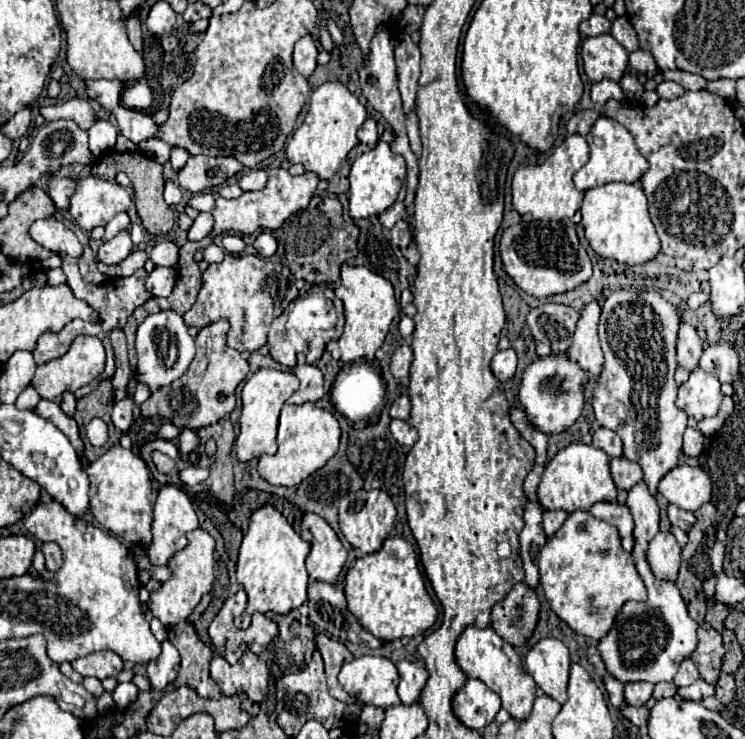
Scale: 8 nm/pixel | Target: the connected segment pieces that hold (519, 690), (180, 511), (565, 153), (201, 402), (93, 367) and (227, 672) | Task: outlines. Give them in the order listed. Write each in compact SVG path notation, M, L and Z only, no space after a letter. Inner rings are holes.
M469 626L457 640L455 656L457 656L457 664L467 674L467 678L483 680L489 688L493 688L493 692L497 692L501 696L501 706L511 714L511 718L515 718L515 720L529 718L533 702L535 702L535 694L537 694L537 684L523 670L521 658L515 652L515 648L509 642L505 642L501 636L497 636L497 632L493 632L493 628L481 630L481 628Z
M171 484L163 486L159 490L159 496L153 506L153 524L151 524L153 542L147 548L147 558L149 558L151 566L167 566L169 560L175 556L175 552L179 552L187 546L187 538L185 538L187 530L195 530L197 526L199 526L198 517L187 494L183 490L179 490L177 486L171 486Z
M571 134L557 146L543 164L521 166L513 176L513 208L531 214L535 220L571 218L581 206L581 192L573 184L573 174L589 160L589 146L581 134Z
M217 320L199 330L195 338L197 354L189 370L169 388L161 388L161 392L151 394L151 398L141 404L143 418L161 418L169 420L177 428L199 430L203 426L217 424L223 416L235 410L235 388L249 374L249 362L241 352L227 346L227 330L227 320Z
M79 336L79 338L75 338L75 344L71 344L71 348L67 350L65 356L38 365L31 386L39 392L41 398L61 402L61 392L71 390L71 392L74 393L77 389L98 377L103 372L104 368L105 348L103 348L101 340L99 340L97 336L91 336L91 338L87 338L87 336ZM55 368L65 368L65 370L59 370L59 372L57 372Z
M245 649L235 665L215 654L211 660L211 676L222 694L245 693L251 702L261 702L268 693L270 670L258 655Z

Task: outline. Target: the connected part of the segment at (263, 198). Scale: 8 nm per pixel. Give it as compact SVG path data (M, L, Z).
M271 168L269 170L269 180L267 186L259 192L243 192L243 196L235 200L225 200L217 198L215 208L213 208L213 218L215 218L215 232L235 232L235 234L255 234L261 230L277 230L281 224L297 210L305 210L315 188L317 188L317 174L305 172L301 176L291 176L285 168Z

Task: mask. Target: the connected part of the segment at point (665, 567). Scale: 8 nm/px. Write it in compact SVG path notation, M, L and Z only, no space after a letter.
M659 532L649 542L649 550L647 550L647 560L653 574L663 580L677 580L679 554L681 548L677 546L675 536L671 532Z

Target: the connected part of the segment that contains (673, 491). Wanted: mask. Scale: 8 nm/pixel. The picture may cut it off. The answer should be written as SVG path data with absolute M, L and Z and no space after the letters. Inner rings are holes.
M685 464L673 468L659 482L659 492L669 500L669 504L687 512L695 512L701 504L709 502L711 490L713 486L707 472Z

